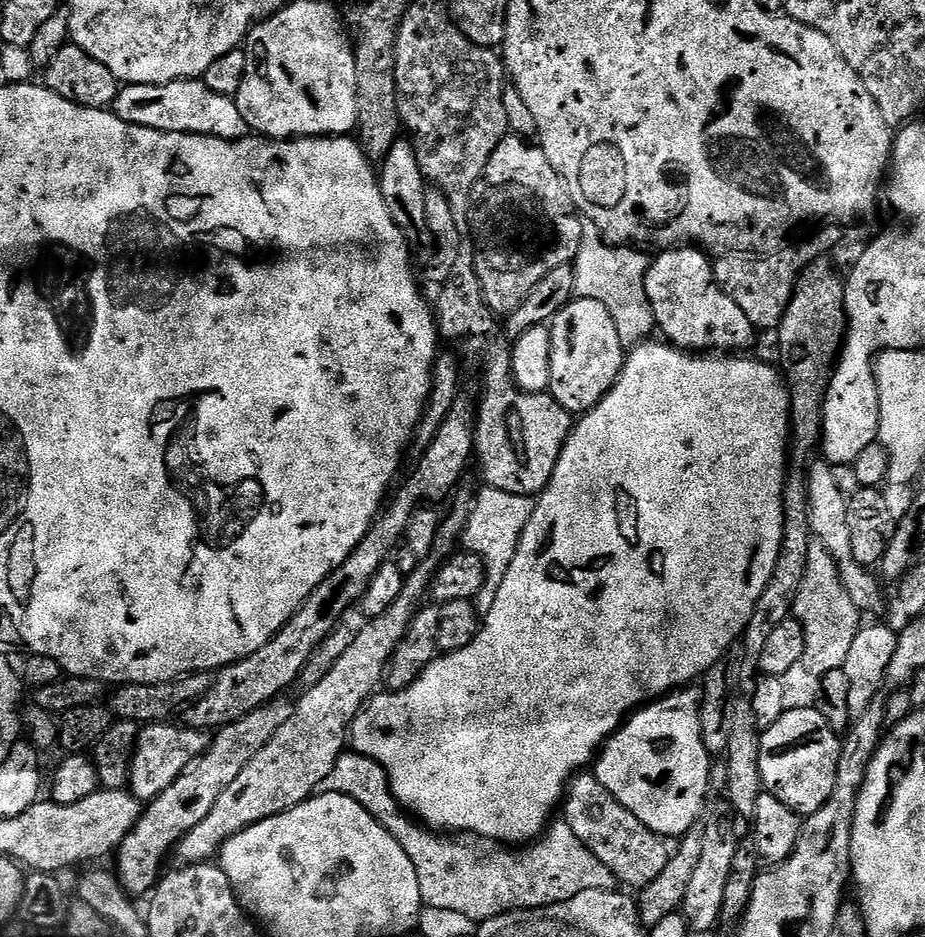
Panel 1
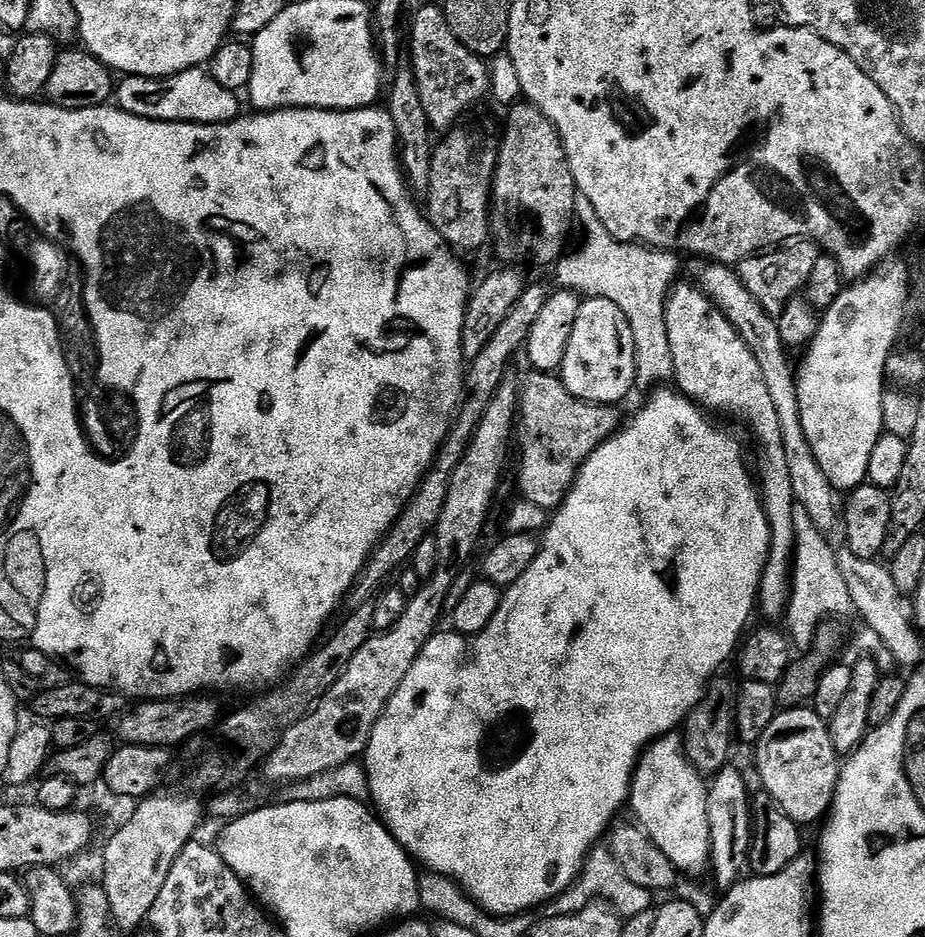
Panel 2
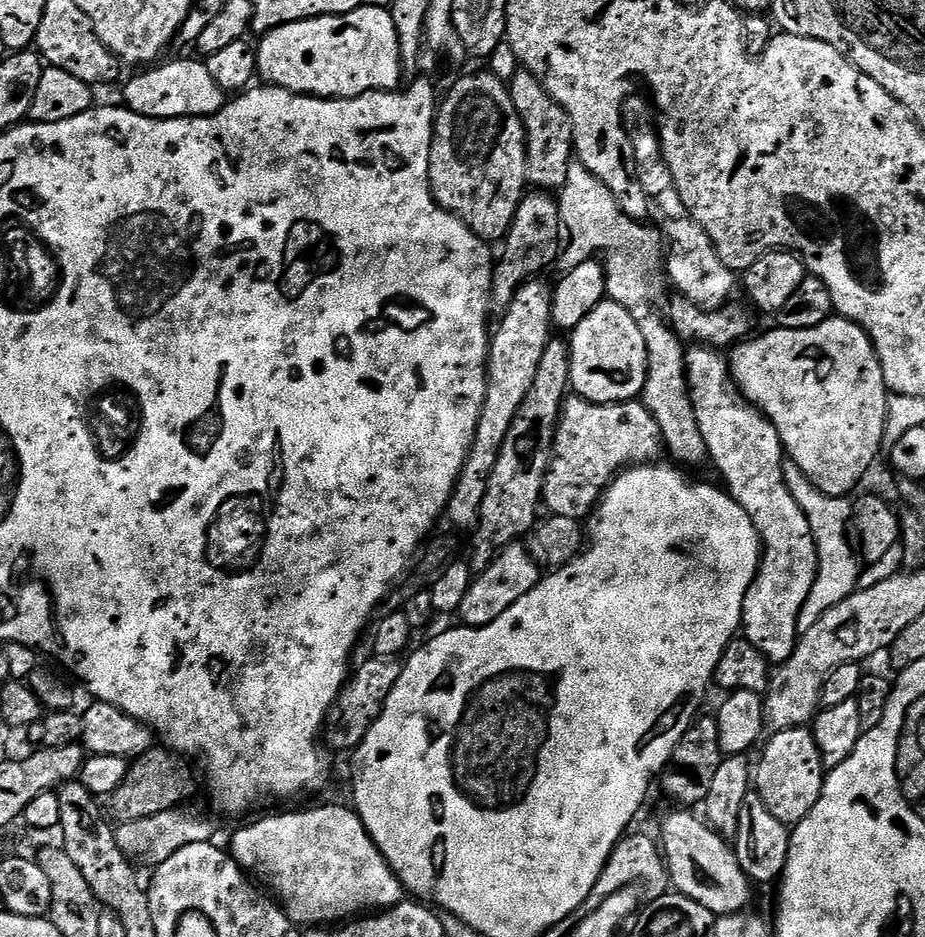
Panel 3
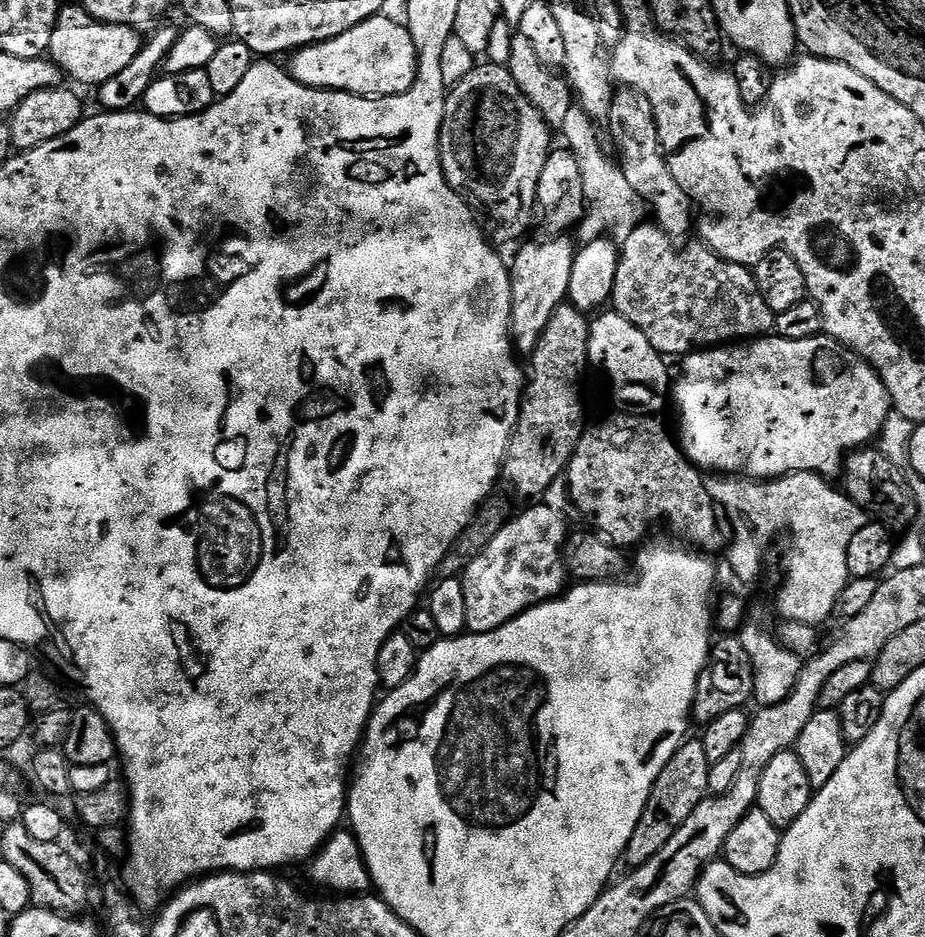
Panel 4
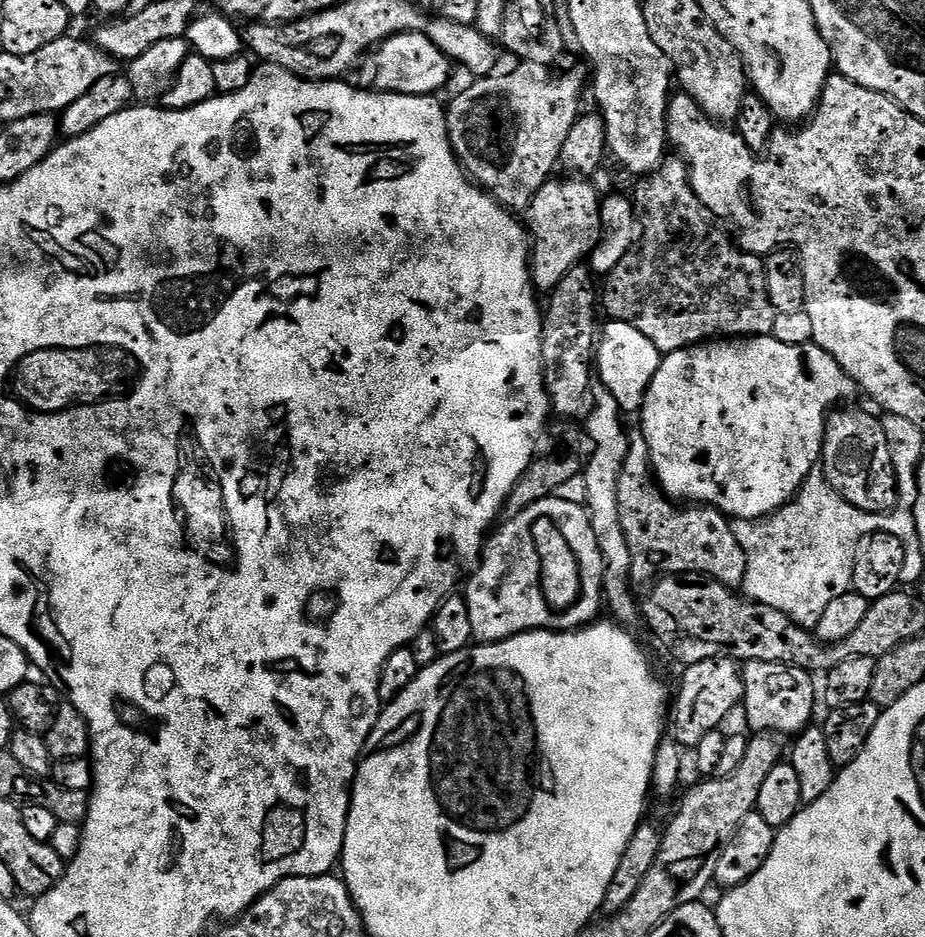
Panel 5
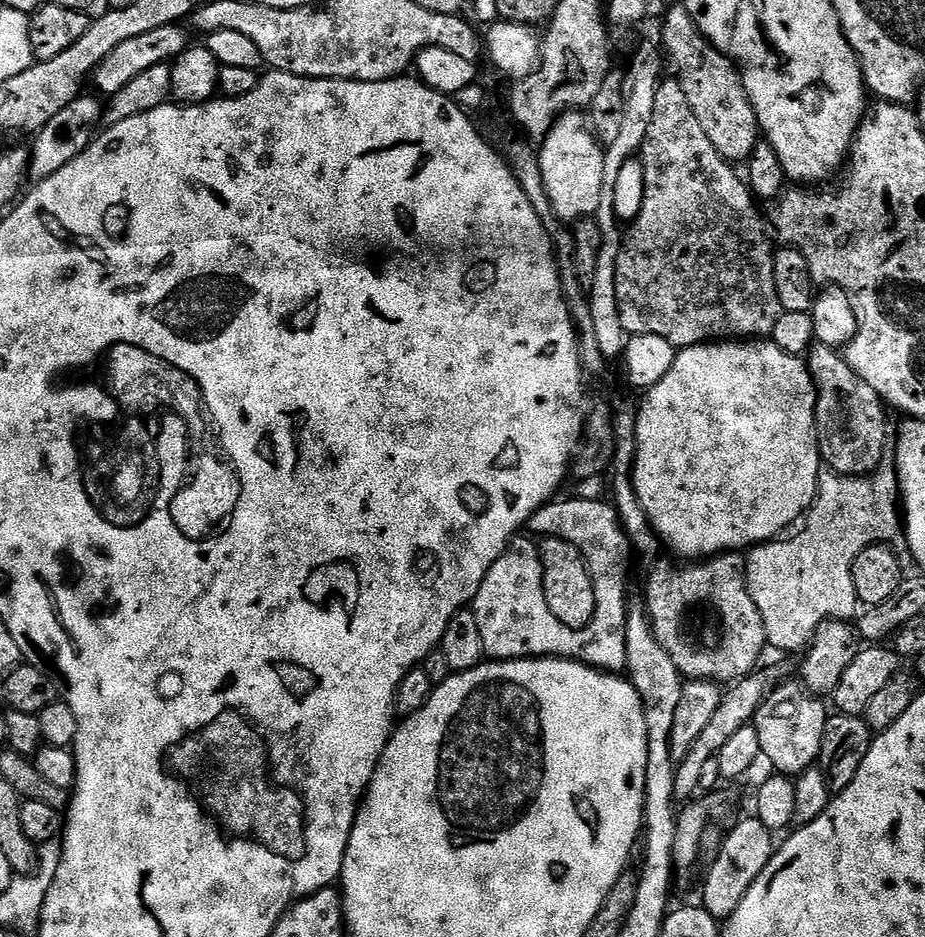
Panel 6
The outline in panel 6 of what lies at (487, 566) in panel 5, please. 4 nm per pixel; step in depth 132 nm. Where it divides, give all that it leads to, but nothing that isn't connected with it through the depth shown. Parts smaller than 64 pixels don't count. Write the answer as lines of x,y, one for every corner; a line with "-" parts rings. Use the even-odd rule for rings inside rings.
584,500
581,504
556,503
549,502
533,513
528,528
538,533
539,537
561,538
578,548
589,578
592,579
593,617
580,629
571,629
554,618
546,606
541,585
537,583
541,579
540,553
537,545
531,544
524,534
517,535
508,549
500,555
498,562
490,566
470,605
474,618
478,618
478,631
482,634
485,657
488,660
526,660
534,656
555,656
562,660
576,660
580,664
589,664
590,667
605,672
623,673
626,669
626,618
628,617
626,603
624,604
624,554
628,552
628,545
624,530
617,519
616,509
611,503
603,504
600,500

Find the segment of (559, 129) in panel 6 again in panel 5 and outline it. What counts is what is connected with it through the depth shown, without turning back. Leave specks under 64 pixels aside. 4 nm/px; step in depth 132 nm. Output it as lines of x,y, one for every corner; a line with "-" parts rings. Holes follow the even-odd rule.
550,178
526,209
526,228
534,241
530,248
532,280
535,287
545,294
551,294
572,267
591,257
592,249
601,237
602,196
595,183
588,178
556,179

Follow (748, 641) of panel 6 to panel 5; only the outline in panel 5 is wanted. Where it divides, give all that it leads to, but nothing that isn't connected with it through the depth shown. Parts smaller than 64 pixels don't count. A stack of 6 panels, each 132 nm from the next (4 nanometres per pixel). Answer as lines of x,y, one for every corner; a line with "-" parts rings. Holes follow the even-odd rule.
636,430
636,433
633,431
628,437
628,453
618,482
618,512
622,514
622,530
630,545
630,556
637,573
648,571
652,578
656,578
661,574
674,576
682,572
697,572
699,576
712,576
728,588
739,589
743,585
746,578
746,550
742,550
738,538
734,538
732,520
707,504
692,502
685,506
665,496
652,471
648,443
640,430

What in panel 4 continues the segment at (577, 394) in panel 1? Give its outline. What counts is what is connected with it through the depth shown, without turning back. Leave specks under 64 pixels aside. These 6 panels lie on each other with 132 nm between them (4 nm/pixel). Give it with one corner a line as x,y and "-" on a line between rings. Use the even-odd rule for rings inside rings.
608,310
600,315
591,321
588,352
591,371
600,375
601,382
608,387
609,394
620,406
631,406
652,414
659,413
659,408
664,404
664,396
666,400
670,392
665,357
656,352
654,346
650,346
646,334
642,334
638,326
626,322
626,318
622,318
615,310

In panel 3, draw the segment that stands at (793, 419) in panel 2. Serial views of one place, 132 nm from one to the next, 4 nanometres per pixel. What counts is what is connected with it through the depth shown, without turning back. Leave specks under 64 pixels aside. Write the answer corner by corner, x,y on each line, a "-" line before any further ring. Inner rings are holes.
686,220
684,224
670,224
664,228
664,236
667,240
665,273
669,283
676,286
675,291
708,311
725,307
735,286
738,286
738,278
722,262
713,246
713,240
702,230
700,224
693,220

